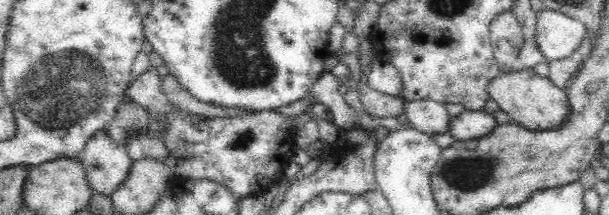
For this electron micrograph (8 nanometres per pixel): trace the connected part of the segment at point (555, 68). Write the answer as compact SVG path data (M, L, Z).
M585 35L571 55L550 61L549 80L557 87L565 87L569 79L572 79L579 72L581 63L589 57L589 49L591 49L591 39Z

